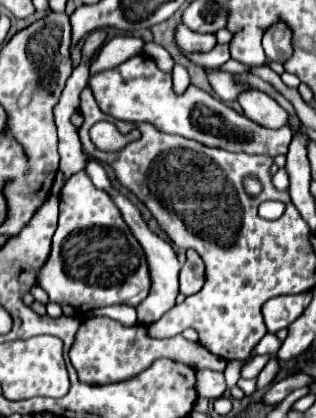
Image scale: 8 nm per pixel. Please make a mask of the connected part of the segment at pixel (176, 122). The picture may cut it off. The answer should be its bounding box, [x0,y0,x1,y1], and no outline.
[90,53,292,157]

